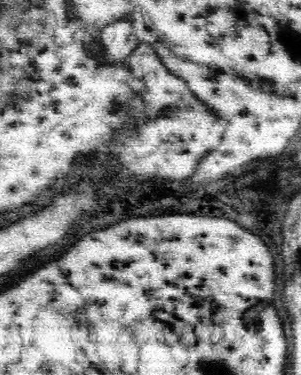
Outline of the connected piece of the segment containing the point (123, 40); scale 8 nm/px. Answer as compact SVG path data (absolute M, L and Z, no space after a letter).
M129 19L118 21L102 29L102 47L106 63L120 63L136 49L138 41L128 21Z

